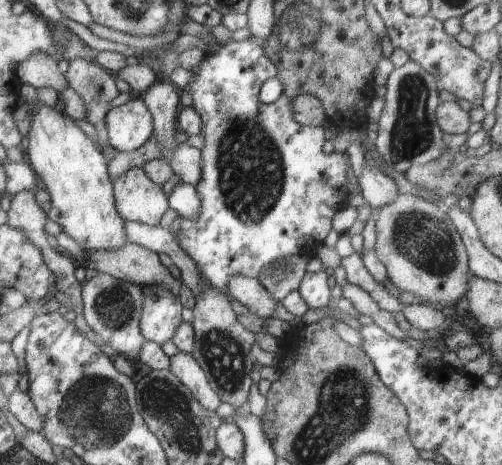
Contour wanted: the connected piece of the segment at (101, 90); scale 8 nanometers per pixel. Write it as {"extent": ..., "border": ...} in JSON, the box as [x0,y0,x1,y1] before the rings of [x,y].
{"extent":[64,58,121,149],"border":[[[82,58],[72,60],[64,75],[68,85],[83,99],[86,108],[84,120],[96,128],[96,145],[100,149],[108,146],[105,115],[112,108],[113,99],[121,94],[116,88],[116,76],[95,61]]]}

